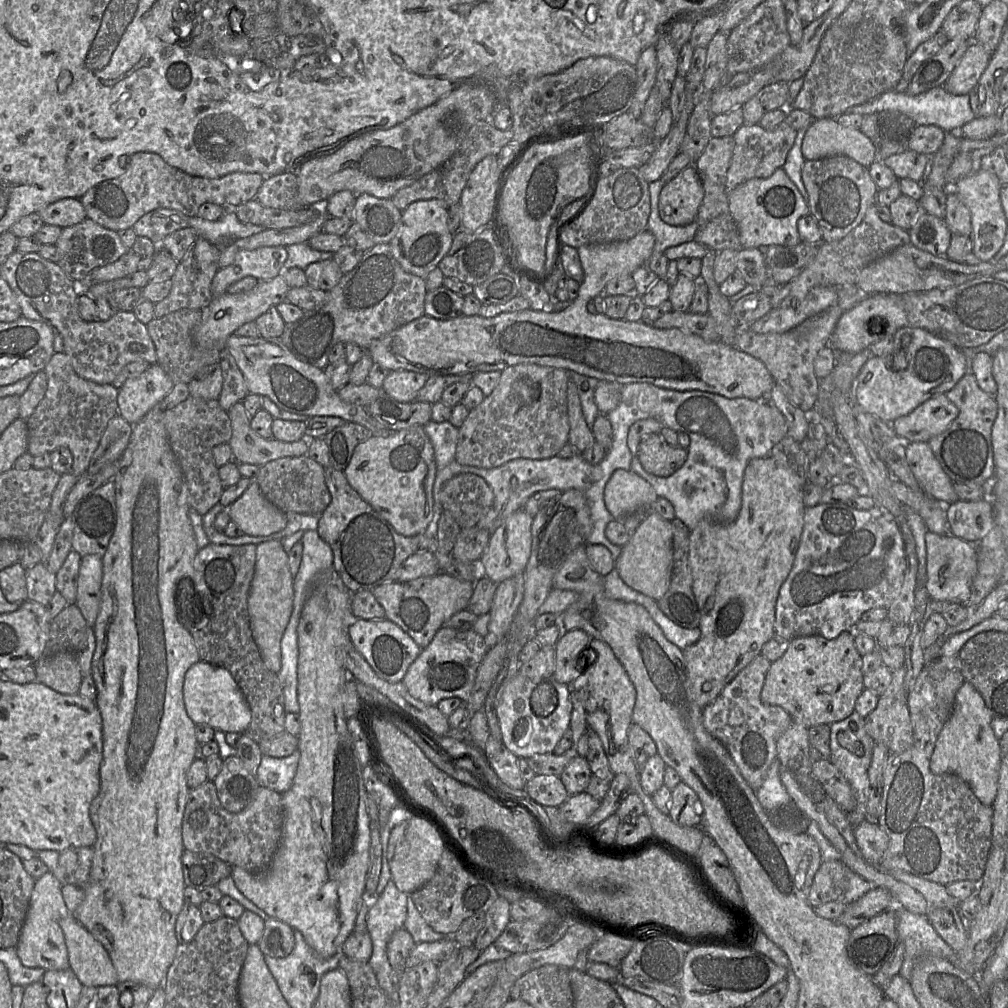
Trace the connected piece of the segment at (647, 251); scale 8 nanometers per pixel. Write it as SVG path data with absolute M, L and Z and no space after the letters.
M647 229L638 233L633 238L620 241L620 242L611 242L611 243L601 243L601 244L587 244L580 246L577 248L577 254L580 260L580 264L583 270L583 280L580 283L580 287L578 290L577 297L572 301L571 305L559 312L554 311L544 311L544 310L532 310L526 309L523 311L516 311L516 312L507 312L501 313L494 317L482 317L479 314L474 316L465 316L461 315L459 317L447 320L436 319L427 315L422 315L421 317L393 330L392 332L386 334L385 336L374 340L367 350L365 350L370 357L372 358L374 363L381 365L382 367L390 370L390 371L399 371L399 370L408 370L417 373L427 374L429 376L434 375L454 375L454 374L475 374L478 372L490 372L490 371L503 371L507 367L518 365L518 364L536 364L540 366L548 366L566 370L567 372L576 372L581 375L596 378L599 381L607 381L607 382L616 382L621 385L625 385L628 383L650 383L657 387L676 390L676 391L691 391L691 390L699 390L704 392L710 392L722 395L726 398L739 398L744 397L752 400L759 400L763 398L767 398L770 391L772 390L775 381L766 368L766 366L761 362L759 359L751 356L748 353L745 353L734 345L727 345L721 341L713 342L707 341L701 338L698 335L693 333L682 331L678 328L670 328L670 329L658 329L653 327L651 324L646 324L643 321L626 321L624 319L611 319L604 314L591 314L587 311L587 304L589 301L593 300L598 295L604 292L604 288L606 284L615 278L626 277L631 275L638 267L645 265L646 261L651 257L653 252L653 247L655 244L655 237L654 235L648 231Z

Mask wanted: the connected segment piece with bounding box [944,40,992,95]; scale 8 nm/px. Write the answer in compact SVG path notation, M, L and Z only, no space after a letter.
M972 40L944 85L945 89L955 95L969 94L987 68L991 57L992 52Z

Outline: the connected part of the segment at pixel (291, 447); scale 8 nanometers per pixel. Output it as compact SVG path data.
M242 401L236 402L228 410L232 436L229 445L233 459L237 463L262 466L270 461L284 457L306 455L309 448L307 438L295 442L283 442L277 439L264 439L250 426L250 419Z

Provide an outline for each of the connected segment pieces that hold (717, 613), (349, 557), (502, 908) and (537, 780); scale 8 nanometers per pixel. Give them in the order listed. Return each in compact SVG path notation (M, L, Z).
M771 455L751 459L744 471L742 483L742 505L737 518L729 524L721 524L711 520L702 520L689 535L689 566L692 574L692 591L700 612L700 637L694 644L683 650L687 670L691 699L702 709L712 703L725 686L744 669L756 656L761 654L762 646L774 635L776 601L783 582L788 577L796 551L799 546L806 507L803 502L803 490L806 483L790 468L783 466Z
M333 466L325 469L325 483L331 502L320 516L317 532L333 551L333 569L351 594L372 591L379 585L397 582L397 570L417 551L436 550L438 520L432 520L424 533L402 536L364 501L349 484L343 471Z
M498 896L485 914L485 923L473 946L479 951L485 950L494 943L511 920L509 901Z
M535 775L524 790L534 801L549 807L561 807L570 796L560 776L555 775Z

